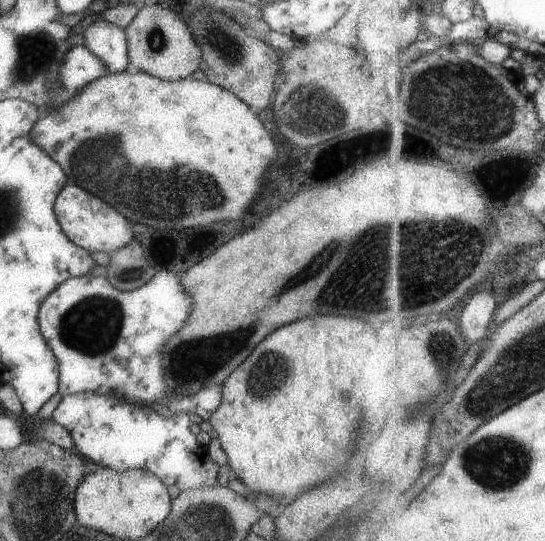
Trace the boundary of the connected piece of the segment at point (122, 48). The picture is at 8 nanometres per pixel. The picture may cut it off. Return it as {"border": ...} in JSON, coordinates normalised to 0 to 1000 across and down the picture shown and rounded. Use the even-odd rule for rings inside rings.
{"border":[[[193,37],[174,39],[150,57],[154,81],[183,109],[200,133],[235,128],[233,81],[228,54]]]}

